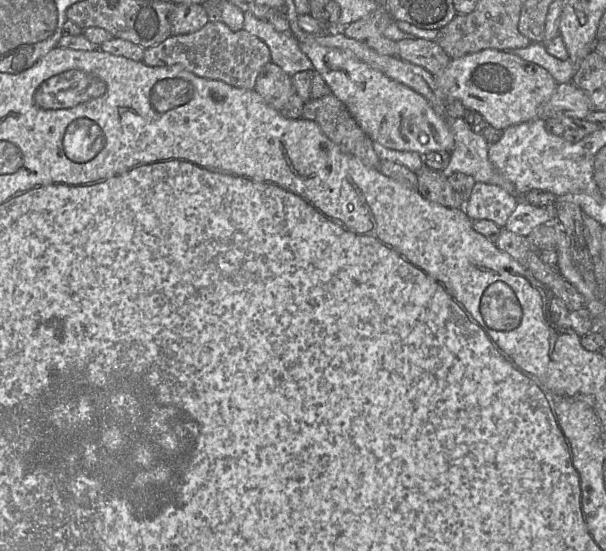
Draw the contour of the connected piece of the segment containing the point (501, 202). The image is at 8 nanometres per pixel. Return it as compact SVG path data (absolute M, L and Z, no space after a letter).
M476 182L463 208L472 220L491 220L504 228L518 201L517 195L498 185Z

